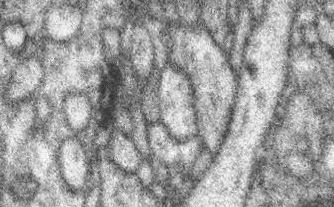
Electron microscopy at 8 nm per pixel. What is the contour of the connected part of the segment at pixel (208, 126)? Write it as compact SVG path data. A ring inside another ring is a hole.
M168 22L163 28L166 46L166 56L172 66L175 66L190 82L194 94L195 110L197 113L197 126L202 144L213 154L216 154L218 146L221 146L222 138L228 130L230 114L234 108L236 88L238 88L238 76L232 72L228 64L228 55L220 49L220 45L214 42L210 33L201 23L185 25Z

